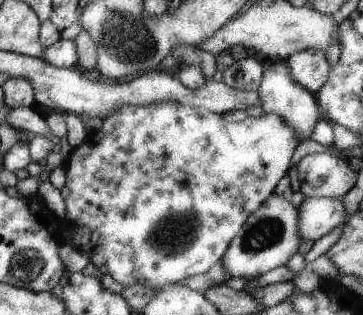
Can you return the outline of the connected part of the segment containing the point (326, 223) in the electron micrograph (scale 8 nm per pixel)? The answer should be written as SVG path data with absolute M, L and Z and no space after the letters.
M305 198L297 208L299 237L315 242L343 223L346 216L343 198Z

